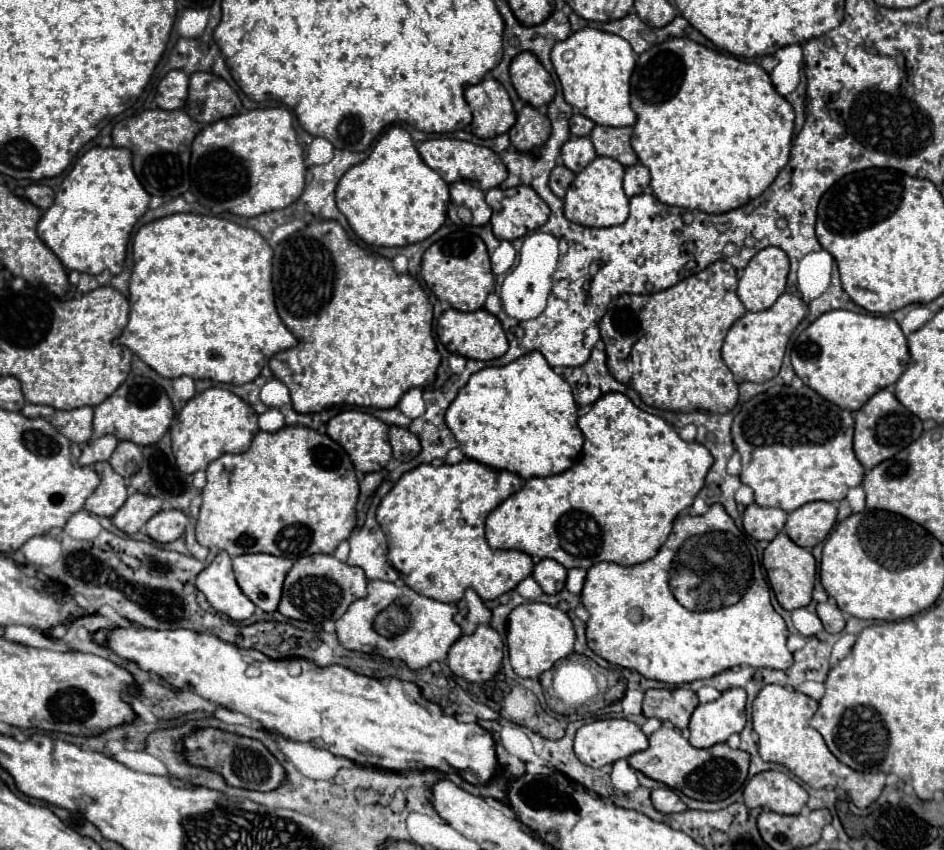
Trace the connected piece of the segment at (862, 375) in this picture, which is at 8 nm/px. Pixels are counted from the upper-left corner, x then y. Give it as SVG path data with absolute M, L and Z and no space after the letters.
M845 309L823 313L801 331L791 349L791 365L797 377L823 399L847 411L857 411L879 389L893 385L907 369L907 363L907 339L895 319Z

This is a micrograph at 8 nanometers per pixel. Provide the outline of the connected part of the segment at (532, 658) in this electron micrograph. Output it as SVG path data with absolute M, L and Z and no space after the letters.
M523 603L515 607L509 615L507 627L507 649L511 667L519 677L539 677L543 671L551 669L555 661L565 659L573 653L575 629L569 615L547 603Z

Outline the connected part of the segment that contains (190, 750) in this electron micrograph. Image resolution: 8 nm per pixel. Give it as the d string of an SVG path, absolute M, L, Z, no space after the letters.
M203 729L185 737L185 749L193 765L207 767L221 773L225 781L233 787L271 791L271 789L277 789L281 781L285 779L285 771L281 763L261 745L261 741L255 741L255 739L239 737L219 729Z

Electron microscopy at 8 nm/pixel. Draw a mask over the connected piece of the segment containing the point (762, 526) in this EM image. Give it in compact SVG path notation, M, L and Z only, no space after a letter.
M751 503L743 513L743 529L757 541L771 541L785 527L787 513L783 509L765 509Z

